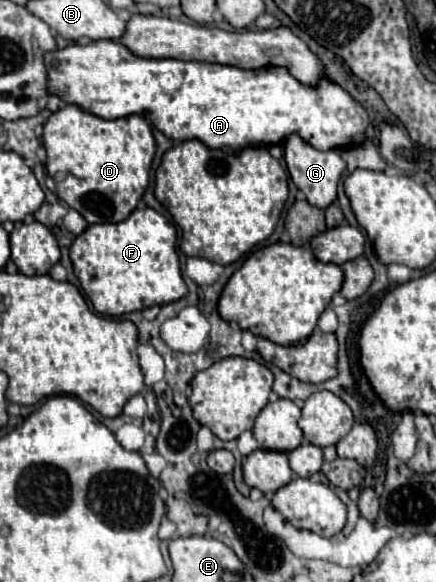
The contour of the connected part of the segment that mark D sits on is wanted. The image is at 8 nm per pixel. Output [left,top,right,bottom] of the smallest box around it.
[43,104,155,224]

